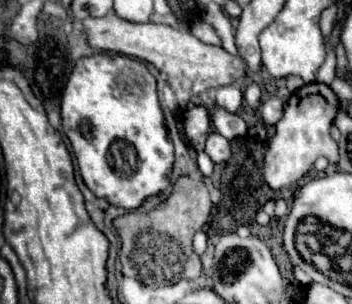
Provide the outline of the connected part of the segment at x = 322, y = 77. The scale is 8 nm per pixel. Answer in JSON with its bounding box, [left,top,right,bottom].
[318,44,336,84]

